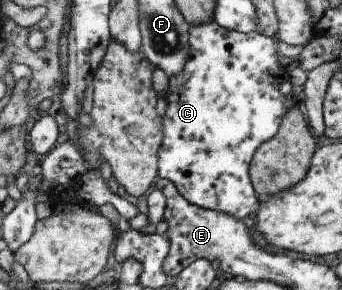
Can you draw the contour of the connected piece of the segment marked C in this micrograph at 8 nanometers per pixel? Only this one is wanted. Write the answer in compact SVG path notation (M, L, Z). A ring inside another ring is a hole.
M214 20L198 25L191 25L189 29L189 40L187 43L187 60L185 66L178 71L176 75L169 77L169 89L163 98L167 101L167 112L163 117L163 140L158 150L159 171L158 175L161 178L169 179L178 188L184 199L187 199L194 205L216 210L220 213L225 213L234 216L236 219L242 220L248 215L254 215L259 206L259 197L253 188L250 176L249 167L252 161L254 152L258 149L261 143L272 139L278 131L283 115L285 114L286 98L280 93L279 85L290 77L290 66L278 54L277 51L278 37L275 34L262 35L254 32L239 32L236 30L226 29L218 25Z

